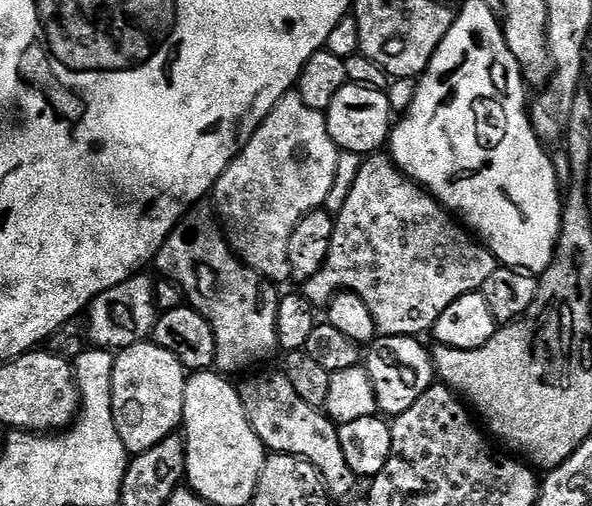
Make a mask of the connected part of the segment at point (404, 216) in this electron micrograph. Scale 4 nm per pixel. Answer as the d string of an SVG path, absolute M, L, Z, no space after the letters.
M372 154L362 161L357 176L353 181L352 189L349 190L349 196L345 199L345 204L335 216L335 229L333 230L333 242L329 242L329 258L325 258L325 264L313 274L313 278L302 281L301 291L309 302L316 306L326 306L331 303L331 299L339 292L352 292L369 306L369 314L373 314L375 331L381 336L414 336L422 337L422 332L430 333L435 327L437 318L445 314L446 308L457 298L461 298L470 292L478 292L485 286L489 274L497 267L497 261L493 253L489 251L487 245L480 242L458 219L453 218L452 213L448 212L427 189L422 188L420 184L409 179L408 176L396 166L394 160L387 154Z

